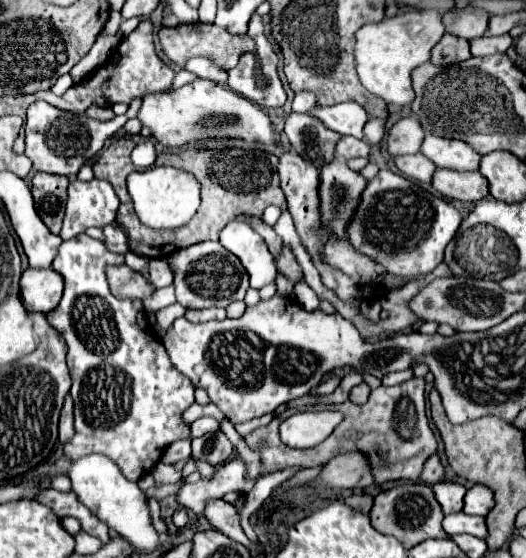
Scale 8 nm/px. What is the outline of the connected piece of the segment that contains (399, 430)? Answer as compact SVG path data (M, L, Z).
M410 378L398 386L386 388L380 386L374 392L370 392L366 404L354 404L350 400L342 404L334 404L334 410L340 410L344 414L344 420L340 426L322 442L320 446L314 446L310 450L294 450L280 442L278 426L296 412L303 411L304 407L288 408L281 415L276 416L268 426L260 426L248 436L244 436L248 448L258 450L258 440L266 438L266 448L262 450L262 470L260 476L280 472L286 468L314 468L324 466L328 460L332 460L338 454L344 452L362 452L366 460L370 462L372 476L376 484L384 484L390 480L418 480L422 464L428 456L436 452L436 438L428 426L426 418L426 398L424 398L424 378Z

